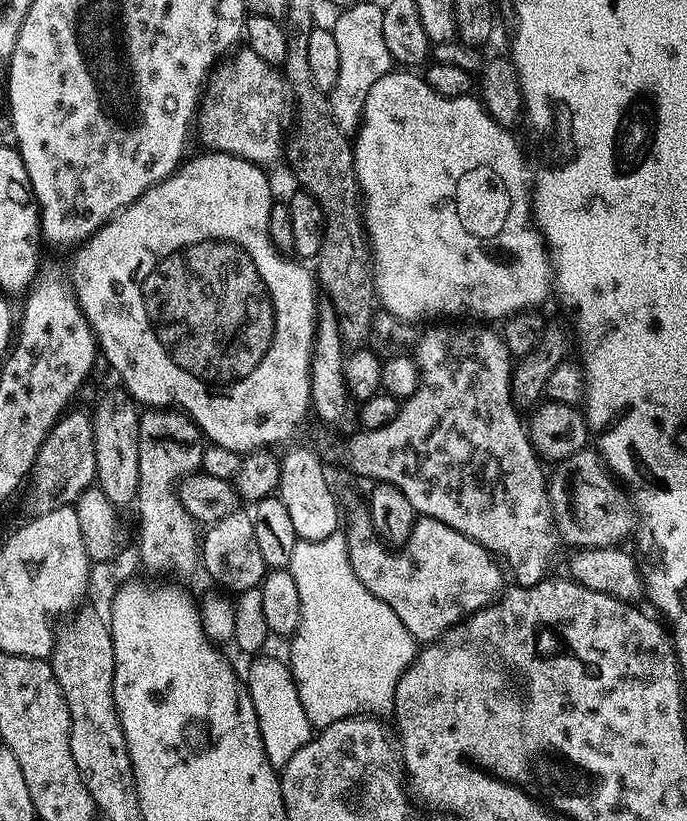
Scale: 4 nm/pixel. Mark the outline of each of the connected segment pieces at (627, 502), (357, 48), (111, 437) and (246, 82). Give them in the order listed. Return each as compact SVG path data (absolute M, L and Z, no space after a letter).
M591 447L581 452L570 454L570 458L559 461L555 465L556 473L551 473L548 480L548 499L552 502L552 511L556 518L556 527L560 530L561 541L565 545L573 544L573 549L581 548L615 548L623 545L624 539L631 537L636 531L638 517L632 507L629 493L615 479L611 468L608 467L599 451Z
M353 2L330 24L334 39L338 41L338 54L342 61L338 82L330 93L332 115L335 116L336 123L349 134L359 129L366 98L373 89L374 82L378 82L378 78L382 78L394 68L390 50L386 50L386 37L382 34L383 13L383 7L379 3L376 5Z
M123 390L108 392L94 411L92 429L96 450L96 481L100 491L110 498L117 509L135 505L138 494L138 430L140 413L135 400Z
M244 46L235 53L234 58L217 63L212 75L208 77L198 113L198 140L200 136L205 149L229 152L255 164L269 166L268 164L274 163L283 152L285 155L284 127L291 120L293 123L294 93L287 76L279 67L270 62L262 62L262 58L258 58L258 54L254 54L252 48Z

